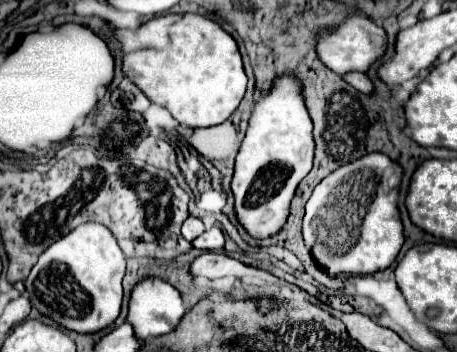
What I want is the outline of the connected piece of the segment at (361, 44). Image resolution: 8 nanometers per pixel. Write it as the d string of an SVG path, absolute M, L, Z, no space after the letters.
M349 16L339 28L321 34L317 44L317 54L327 68L337 74L347 72L367 72L373 62L377 62L387 50L387 34L381 26L371 22L365 16Z

